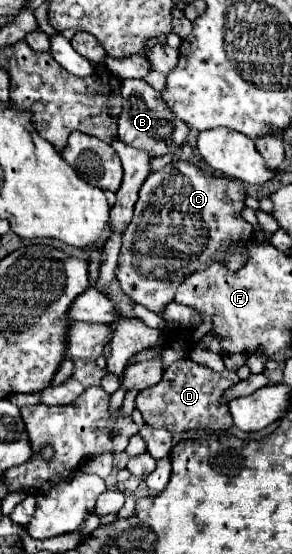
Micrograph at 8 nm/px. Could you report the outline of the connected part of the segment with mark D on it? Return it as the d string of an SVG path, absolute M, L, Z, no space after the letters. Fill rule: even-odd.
M179 360L163 372L163 380L143 392L135 400L135 408L143 414L145 424L153 428L165 428L169 432L185 432L193 428L203 430L227 430L233 426L227 402L223 402L223 390L237 384L239 378L235 372L217 374L209 368L203 368L189 360Z

